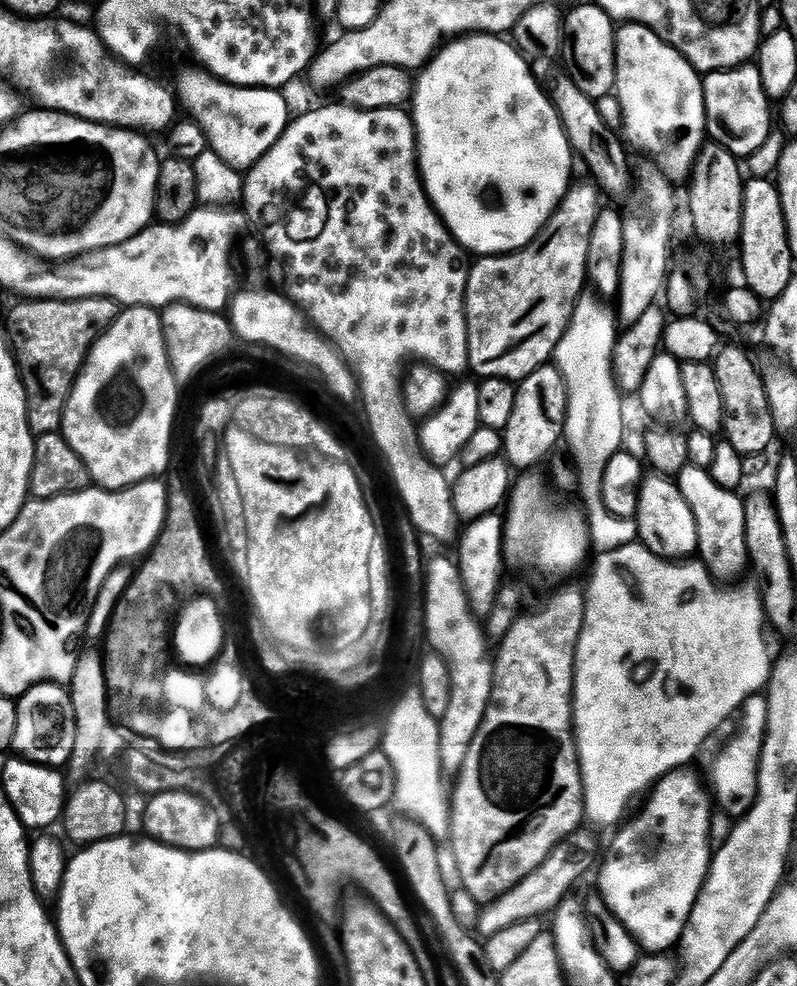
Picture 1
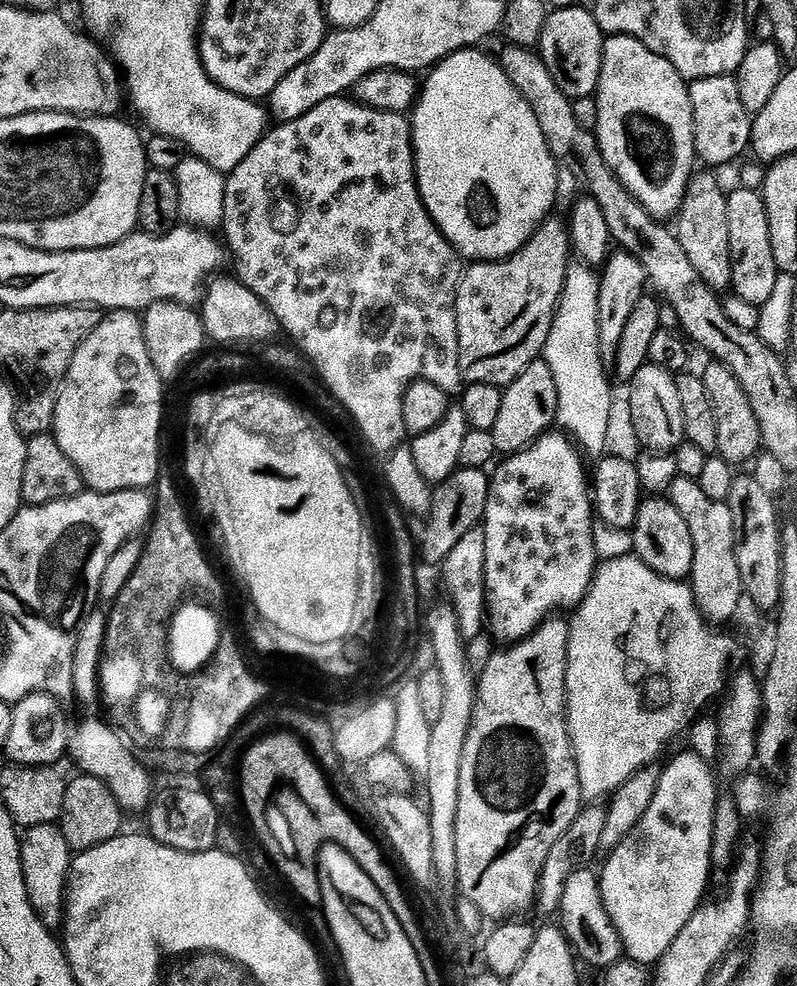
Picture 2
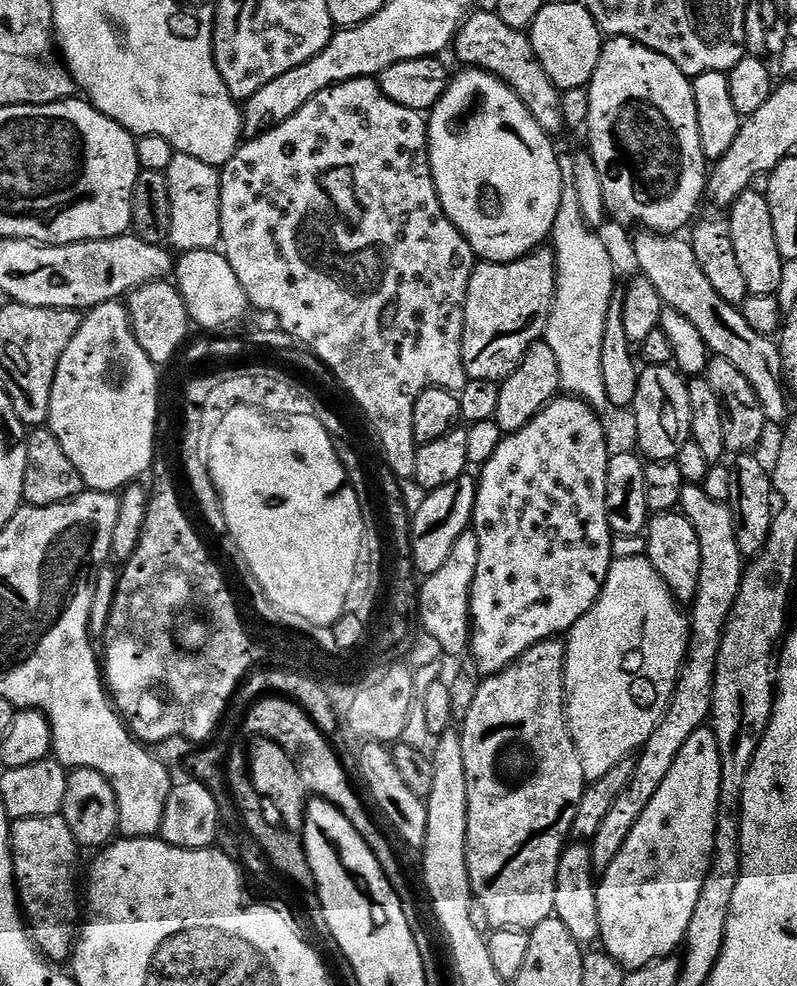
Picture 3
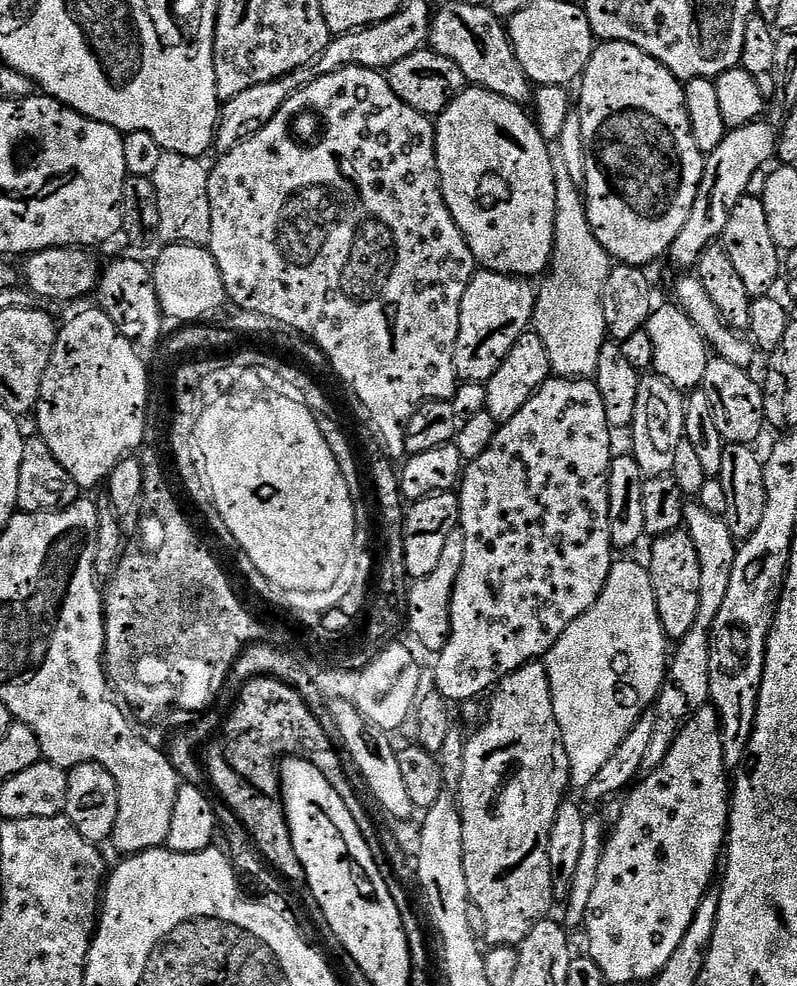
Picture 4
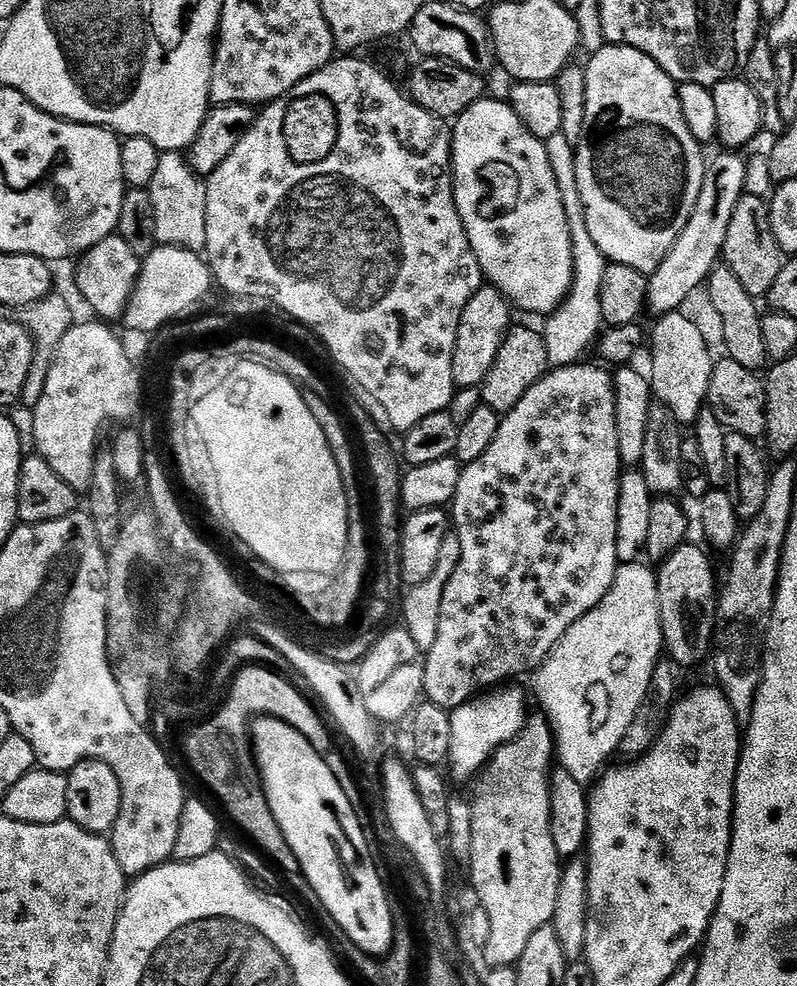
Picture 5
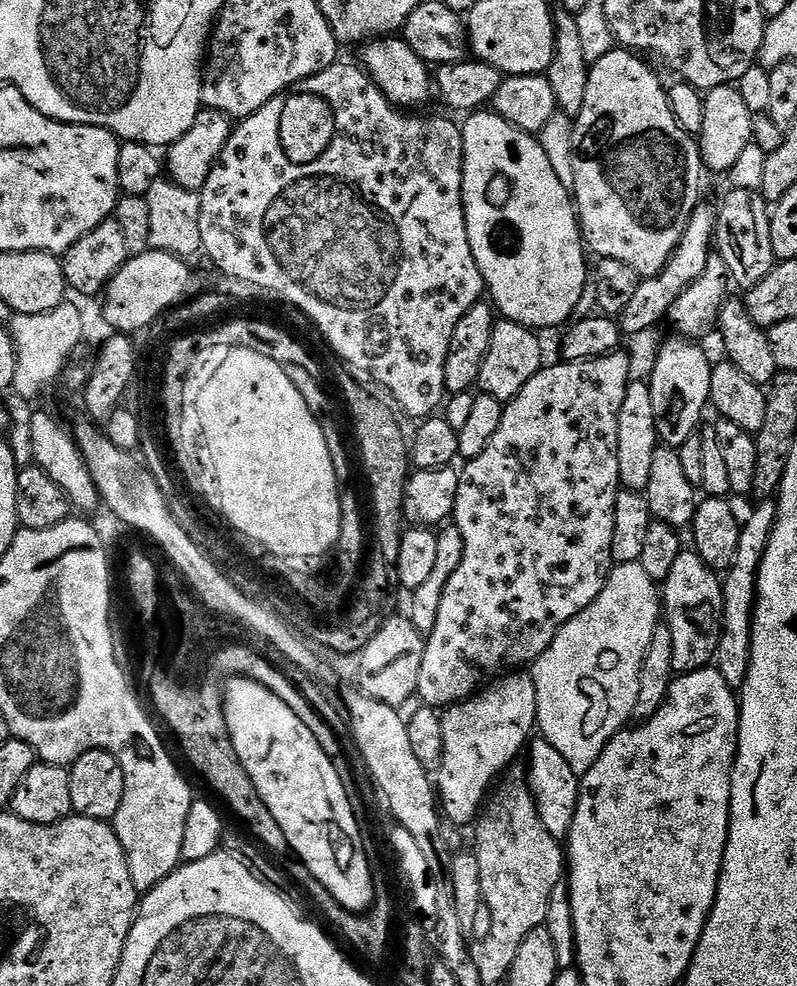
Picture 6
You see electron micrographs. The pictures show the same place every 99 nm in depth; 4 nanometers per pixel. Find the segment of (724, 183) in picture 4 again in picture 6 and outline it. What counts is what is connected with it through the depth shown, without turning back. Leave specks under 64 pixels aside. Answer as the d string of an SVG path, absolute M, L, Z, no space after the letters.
M707 202L697 204L672 259L657 276L641 279L634 298L618 318L621 333L625 337L640 336L643 332L650 331L660 319L663 321L674 302L678 302L678 298L686 290L686 286L693 284L702 274L702 270L706 270L706 262L714 255L717 213L717 209L713 205L711 208Z

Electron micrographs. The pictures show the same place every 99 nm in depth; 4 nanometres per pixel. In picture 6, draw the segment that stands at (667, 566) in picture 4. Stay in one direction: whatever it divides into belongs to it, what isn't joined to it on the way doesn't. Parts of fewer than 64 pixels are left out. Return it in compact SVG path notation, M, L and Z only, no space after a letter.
M682 550L670 574L662 581L662 612L674 638L673 670L676 674L707 668L715 661L724 613L722 580L695 550Z

